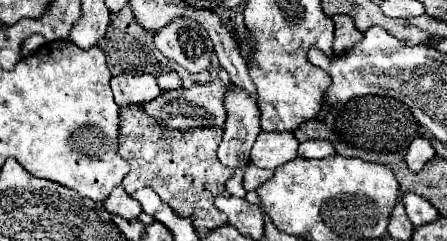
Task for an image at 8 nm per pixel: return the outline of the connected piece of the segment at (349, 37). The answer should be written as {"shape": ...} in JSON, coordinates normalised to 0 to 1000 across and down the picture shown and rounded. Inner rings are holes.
{"shape":[[[747,66],[747,216],[761,224],[770,207],[779,207],[787,183],[810,166],[810,141],[801,133],[801,116],[792,116],[783,66]]]}

